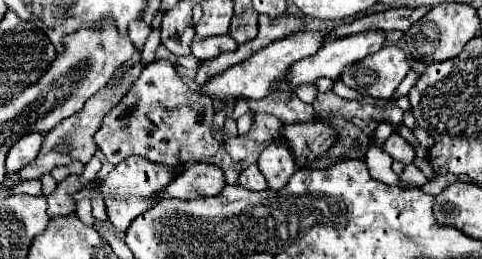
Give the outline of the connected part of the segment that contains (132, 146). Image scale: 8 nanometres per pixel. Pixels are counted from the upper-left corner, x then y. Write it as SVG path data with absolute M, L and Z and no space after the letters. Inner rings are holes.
M159 60L143 68L129 94L103 118L95 142L107 162L115 166L127 156L143 156L155 164L177 168L217 154L213 116L213 102L199 96L199 86L187 86L167 60Z

